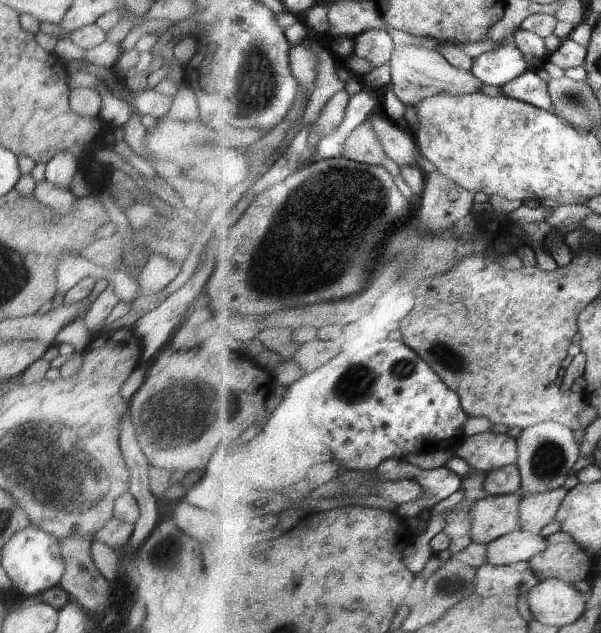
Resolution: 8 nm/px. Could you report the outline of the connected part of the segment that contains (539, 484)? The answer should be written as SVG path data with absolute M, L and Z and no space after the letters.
M547 421L529 429L523 430L518 438L519 464L521 466L524 482L524 494L547 494L551 490L563 488L568 474L573 466L579 462L581 456L580 442L575 438L575 432L570 426L561 422Z

